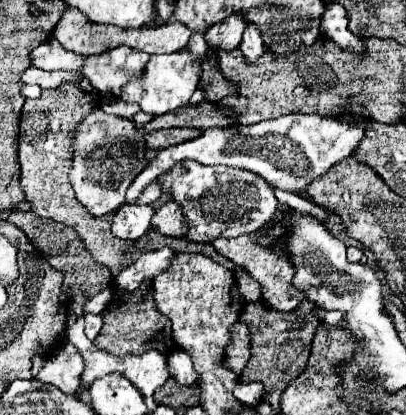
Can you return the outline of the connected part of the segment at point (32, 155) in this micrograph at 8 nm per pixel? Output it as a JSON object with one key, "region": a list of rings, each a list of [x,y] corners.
{"region":[[[62,85],[58,89],[42,91],[40,99],[28,99],[24,103],[22,117],[20,117],[20,137],[18,137],[18,159],[22,169],[20,187],[24,191],[26,203],[36,215],[50,217],[74,229],[84,241],[84,247],[92,255],[92,259],[110,269],[112,281],[114,281],[122,269],[130,267],[132,263],[138,261],[138,257],[150,253],[152,249],[150,247],[138,249],[136,247],[138,241],[122,241],[112,237],[110,233],[112,213],[96,217],[88,213],[84,205],[80,205],[74,197],[72,185],[68,181],[70,159],[72,159],[70,139],[72,139],[72,129],[76,129],[82,117],[88,115],[92,105],[94,105],[94,99],[74,85]]]}

